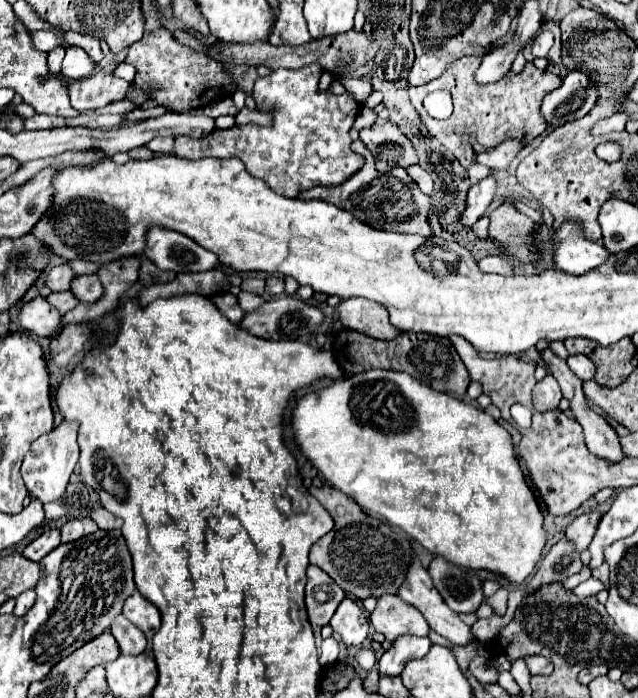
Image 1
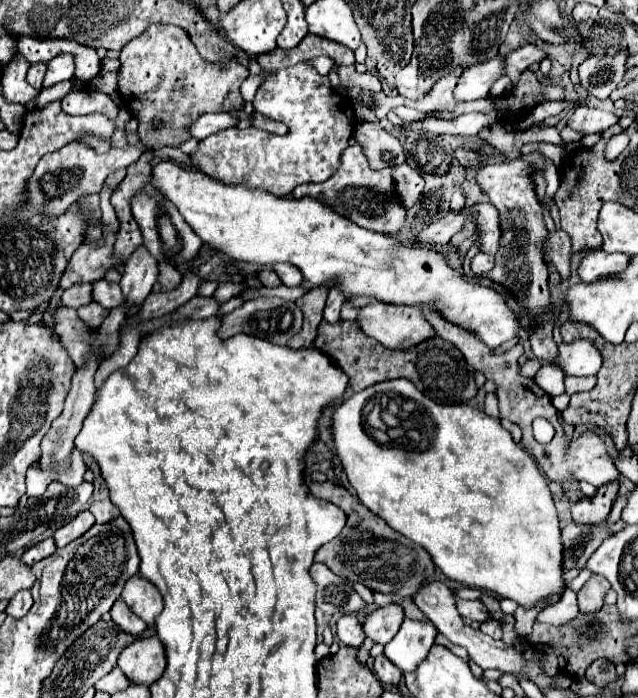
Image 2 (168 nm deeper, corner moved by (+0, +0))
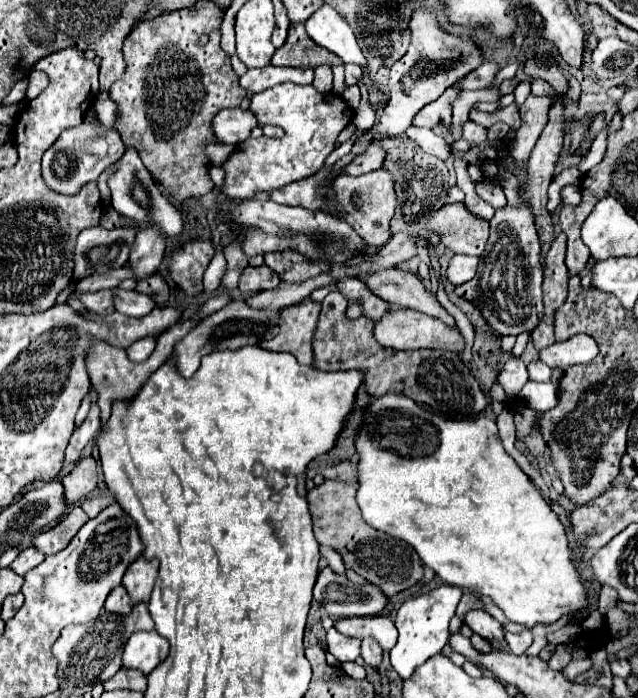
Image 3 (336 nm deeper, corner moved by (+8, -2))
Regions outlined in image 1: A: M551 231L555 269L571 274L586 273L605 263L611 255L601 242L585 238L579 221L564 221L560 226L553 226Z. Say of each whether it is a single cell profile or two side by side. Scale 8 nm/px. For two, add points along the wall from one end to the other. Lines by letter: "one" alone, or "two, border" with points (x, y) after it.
A: one

